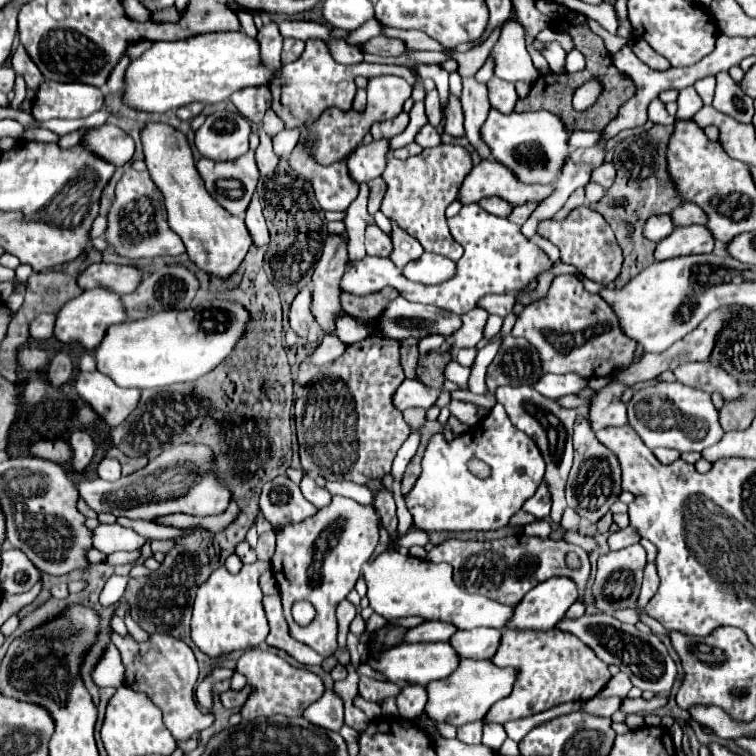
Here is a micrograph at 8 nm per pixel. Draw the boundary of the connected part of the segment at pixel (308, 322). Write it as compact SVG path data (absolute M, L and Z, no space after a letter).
M303 289L293 300L288 319L290 328L299 333L299 337L307 337L309 327L315 323L315 318L311 312L312 295L309 289Z

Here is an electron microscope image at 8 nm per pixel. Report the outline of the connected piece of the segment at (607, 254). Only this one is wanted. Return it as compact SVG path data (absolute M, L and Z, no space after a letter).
M585 205L577 207L565 221L553 221L553 219L541 221L539 233L561 249L563 263L575 265L587 279L593 279L599 283L611 283L619 275L623 255L621 255L621 247L615 241L613 229L601 215L587 209Z

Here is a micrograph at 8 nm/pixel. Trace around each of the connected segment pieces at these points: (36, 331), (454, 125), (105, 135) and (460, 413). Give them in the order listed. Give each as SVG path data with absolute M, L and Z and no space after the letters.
M39 315L29 325L29 337L37 341L49 339L53 335L53 323L55 323L55 315Z
M449 97L447 105L447 123L445 123L445 133L451 137L465 137L463 131L463 111L461 111L461 101L457 97Z
M111 121L101 127L87 129L83 145L87 151L93 151L93 155L101 155L101 159L109 159L109 163L117 167L127 165L135 153L133 139Z
M453 399L453 401L449 403L449 411L451 411L459 421L467 423L469 427L473 427L473 425L479 421L479 419L477 419L477 407L475 407L475 403L465 403L465 401Z

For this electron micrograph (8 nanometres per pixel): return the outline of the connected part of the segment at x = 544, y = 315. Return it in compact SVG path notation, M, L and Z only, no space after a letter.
M557 275L551 283L551 289L545 299L531 303L519 317L511 331L513 337L525 337L537 353L541 355L541 369L549 373L579 373L585 379L593 377L609 377L617 369L627 367L633 361L633 351L637 347L635 341L623 335L619 329L617 317L611 311L611 307L601 299L599 293L589 293L583 287L583 281L575 275Z

